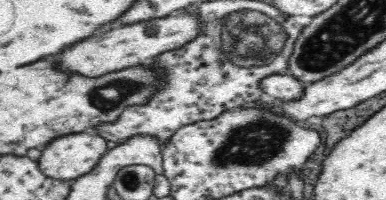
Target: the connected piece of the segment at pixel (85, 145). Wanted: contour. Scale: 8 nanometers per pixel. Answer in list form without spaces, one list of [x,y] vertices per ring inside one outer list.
[[[89,132],[81,136],[63,136],[63,140],[55,140],[51,148],[45,148],[37,162],[49,178],[75,182],[99,166],[99,160],[109,152],[107,142],[107,138]]]

